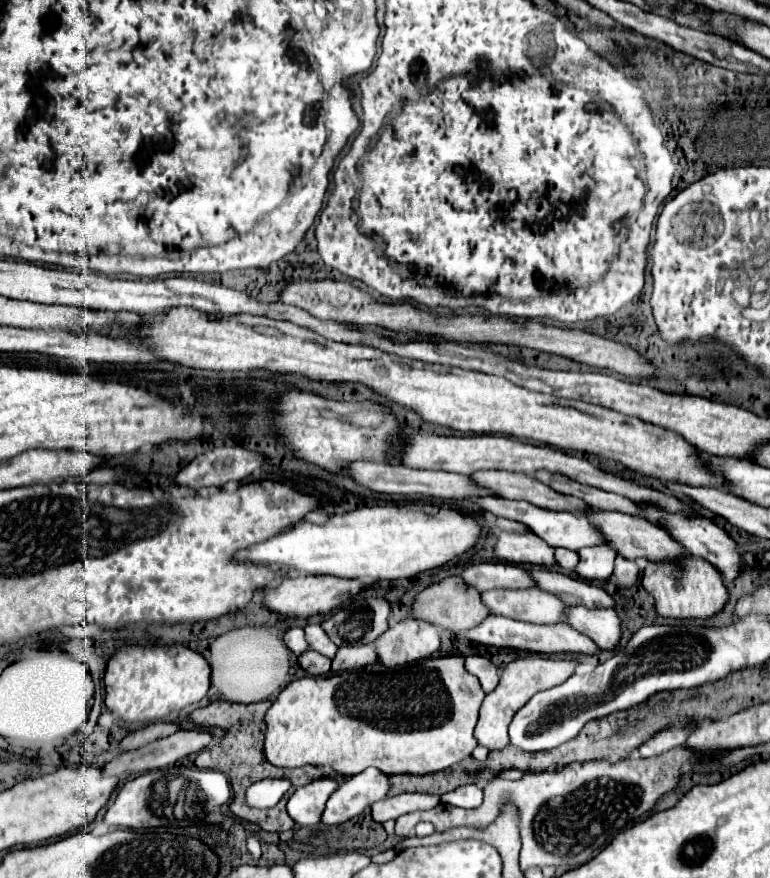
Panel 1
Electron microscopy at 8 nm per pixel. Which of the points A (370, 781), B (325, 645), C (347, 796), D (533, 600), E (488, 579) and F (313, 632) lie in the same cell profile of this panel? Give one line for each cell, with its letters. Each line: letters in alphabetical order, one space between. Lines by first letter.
A C
B F
D
E

